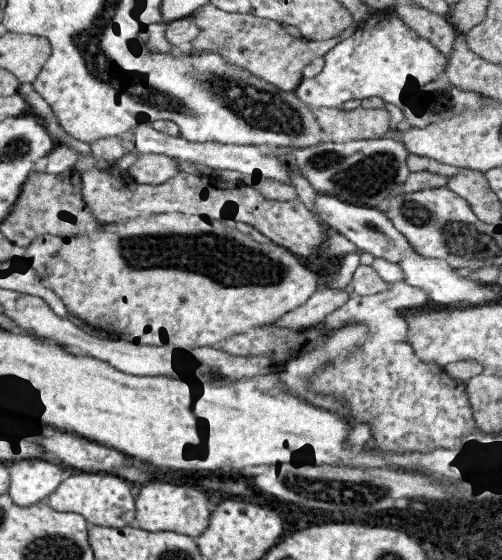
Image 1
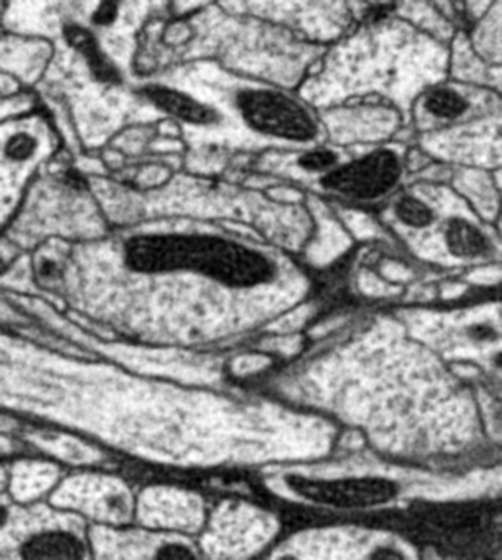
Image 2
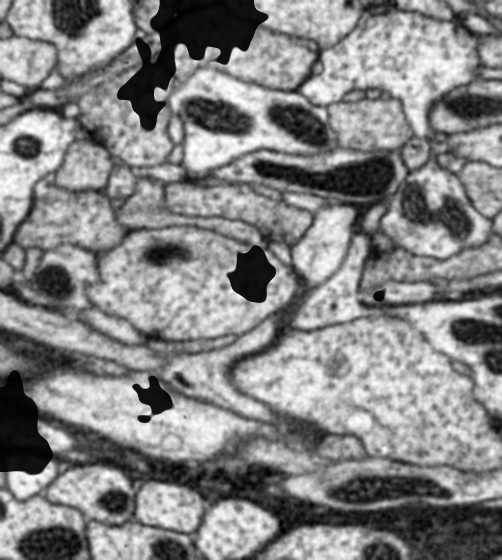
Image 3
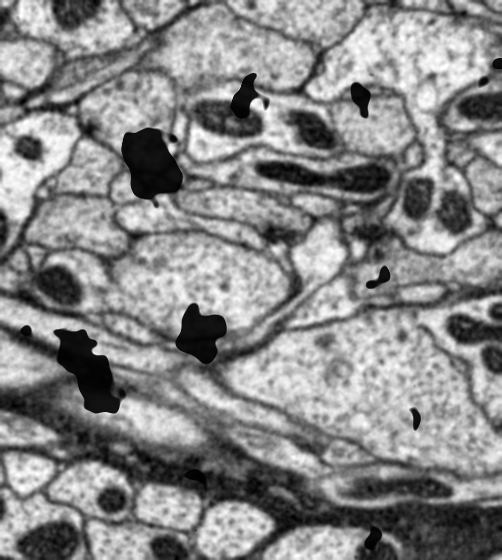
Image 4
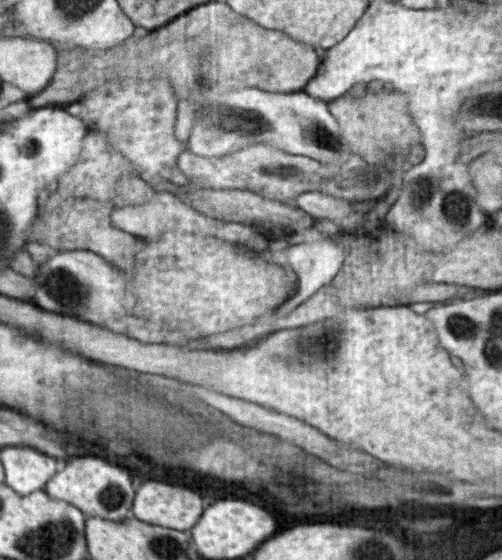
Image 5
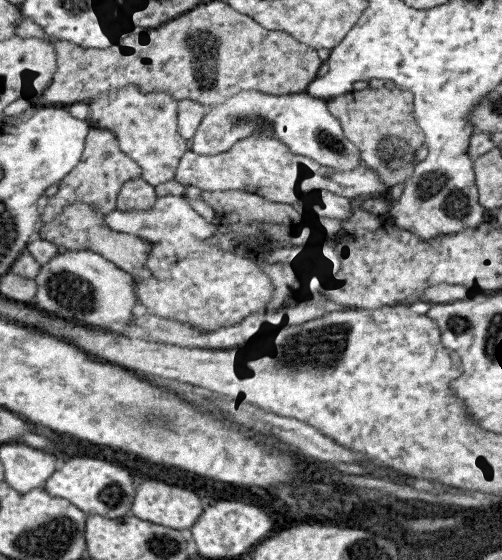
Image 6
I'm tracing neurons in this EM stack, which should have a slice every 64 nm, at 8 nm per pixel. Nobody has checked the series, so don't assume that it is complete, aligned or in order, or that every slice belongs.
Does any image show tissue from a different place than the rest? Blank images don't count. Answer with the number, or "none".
none

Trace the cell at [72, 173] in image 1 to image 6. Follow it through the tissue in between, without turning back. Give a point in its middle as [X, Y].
[79, 227]

